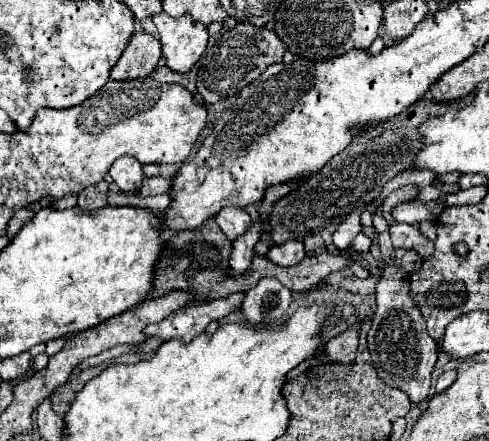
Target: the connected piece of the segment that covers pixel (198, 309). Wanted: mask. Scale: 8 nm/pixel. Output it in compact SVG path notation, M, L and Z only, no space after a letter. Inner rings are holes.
M233 293L223 299L213 299L209 303L193 303L185 309L175 311L167 319L163 319L157 325L149 325L145 333L149 337L161 337L163 341L169 339L181 339L189 343L193 337L205 331L205 327L211 321L219 321L227 317L229 313L241 309L241 303L245 299L245 293Z

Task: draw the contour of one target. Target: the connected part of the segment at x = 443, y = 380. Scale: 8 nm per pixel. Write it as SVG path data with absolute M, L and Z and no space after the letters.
M447 367L437 379L437 391L441 393L441 391L449 389L455 383L455 379L457 379L457 367Z

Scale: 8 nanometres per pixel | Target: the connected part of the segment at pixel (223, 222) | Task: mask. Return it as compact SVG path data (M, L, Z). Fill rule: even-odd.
M239 207L221 209L217 213L215 221L221 227L221 231L227 235L229 241L233 241L239 235L243 235L249 229L249 225L251 225L251 217L245 213L245 209L239 209Z

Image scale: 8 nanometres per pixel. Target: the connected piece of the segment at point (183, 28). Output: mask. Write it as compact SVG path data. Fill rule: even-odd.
M167 13L153 15L153 23L159 31L167 67L177 73L191 71L207 47L207 27L193 21L189 15L175 19Z

